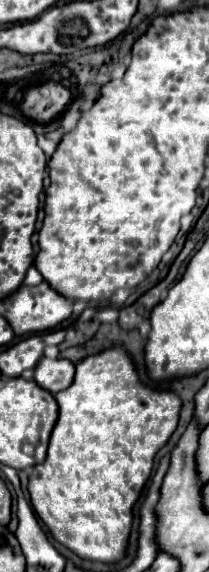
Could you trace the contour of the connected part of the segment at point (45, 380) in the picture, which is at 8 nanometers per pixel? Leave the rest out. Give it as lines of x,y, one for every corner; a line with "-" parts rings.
44,356
34,368
34,382
52,394
68,388
72,380
74,380
74,364
64,358
52,360

